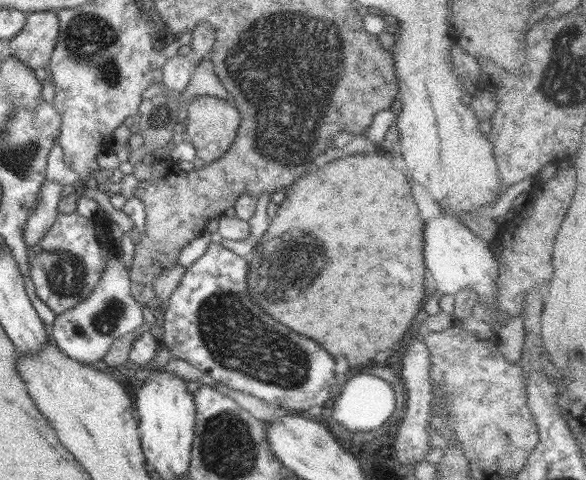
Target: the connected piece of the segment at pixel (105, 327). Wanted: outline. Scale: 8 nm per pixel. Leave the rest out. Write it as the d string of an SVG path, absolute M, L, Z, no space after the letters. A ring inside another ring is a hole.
M98 213L91 218L95 225L95 235L98 236L101 246L109 252L104 262L104 271L98 285L79 302L63 315L57 315L53 324L48 326L49 338L59 347L59 350L78 361L100 366L100 362L107 354L111 344L123 335L133 333L137 329L145 328L142 306L132 297L131 281L125 265L118 255L117 248L112 244L110 236L110 221L105 214Z

